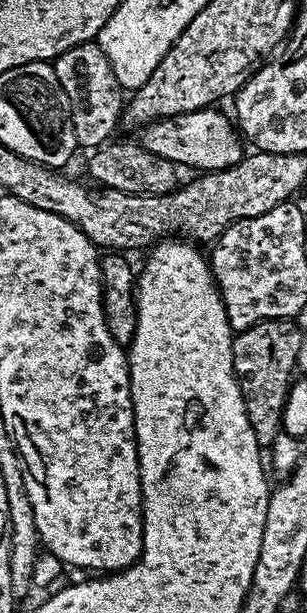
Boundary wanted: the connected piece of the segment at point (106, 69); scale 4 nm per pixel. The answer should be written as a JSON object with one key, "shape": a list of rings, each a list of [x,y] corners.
{"shape":[[[97,42],[77,44],[64,54],[53,60],[54,73],[60,78],[60,86],[64,86],[64,94],[68,94],[68,102],[72,110],[72,130],[76,134],[79,149],[97,150],[111,139],[124,111],[124,90],[112,74],[112,66]]]}

